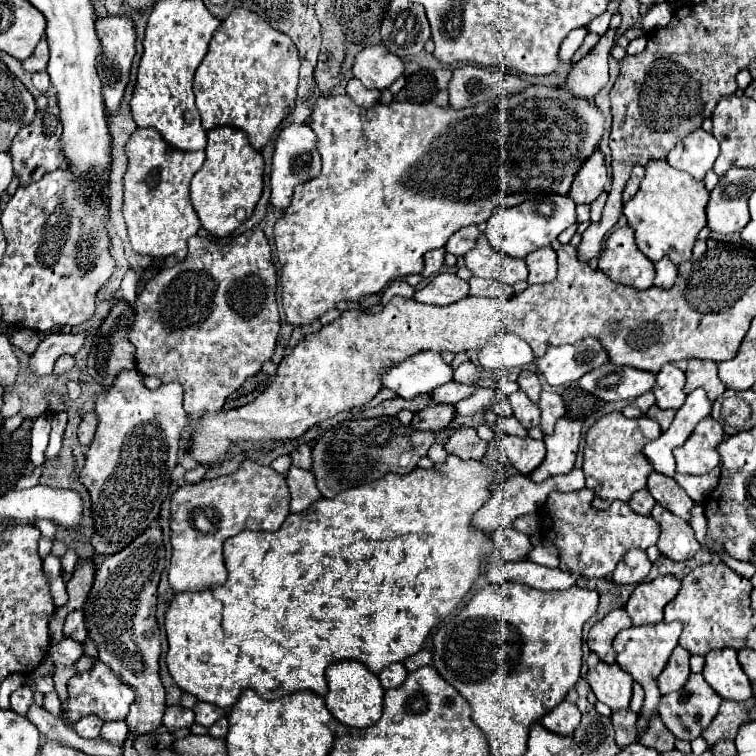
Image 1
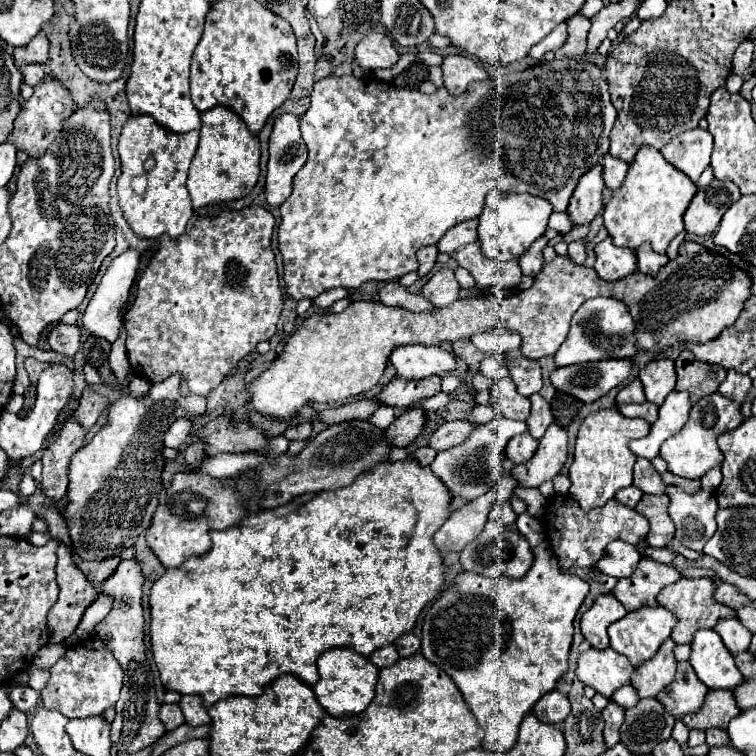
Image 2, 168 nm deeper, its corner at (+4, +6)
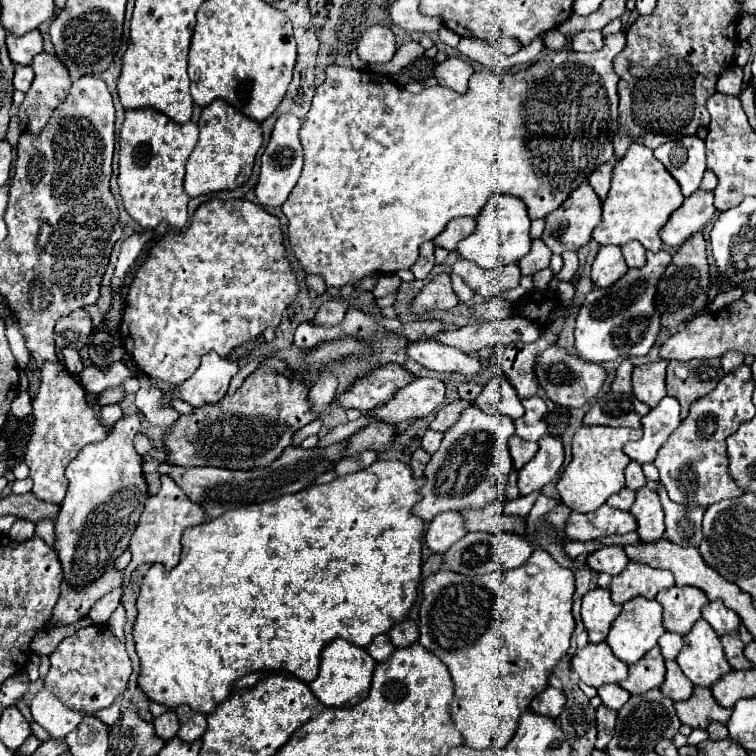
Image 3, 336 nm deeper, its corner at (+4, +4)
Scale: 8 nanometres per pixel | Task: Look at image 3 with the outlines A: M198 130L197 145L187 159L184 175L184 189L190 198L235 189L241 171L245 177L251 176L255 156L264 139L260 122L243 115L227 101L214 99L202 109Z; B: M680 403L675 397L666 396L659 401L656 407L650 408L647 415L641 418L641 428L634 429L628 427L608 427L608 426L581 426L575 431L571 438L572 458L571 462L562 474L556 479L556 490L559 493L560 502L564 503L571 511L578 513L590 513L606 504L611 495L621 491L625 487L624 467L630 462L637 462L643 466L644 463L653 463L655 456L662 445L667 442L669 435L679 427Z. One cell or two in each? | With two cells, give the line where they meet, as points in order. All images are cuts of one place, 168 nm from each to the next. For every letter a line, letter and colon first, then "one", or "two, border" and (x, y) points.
A: one
B: two, border (641, 428), (640, 437), (628, 441), (622, 447), (622, 452), (631, 461)

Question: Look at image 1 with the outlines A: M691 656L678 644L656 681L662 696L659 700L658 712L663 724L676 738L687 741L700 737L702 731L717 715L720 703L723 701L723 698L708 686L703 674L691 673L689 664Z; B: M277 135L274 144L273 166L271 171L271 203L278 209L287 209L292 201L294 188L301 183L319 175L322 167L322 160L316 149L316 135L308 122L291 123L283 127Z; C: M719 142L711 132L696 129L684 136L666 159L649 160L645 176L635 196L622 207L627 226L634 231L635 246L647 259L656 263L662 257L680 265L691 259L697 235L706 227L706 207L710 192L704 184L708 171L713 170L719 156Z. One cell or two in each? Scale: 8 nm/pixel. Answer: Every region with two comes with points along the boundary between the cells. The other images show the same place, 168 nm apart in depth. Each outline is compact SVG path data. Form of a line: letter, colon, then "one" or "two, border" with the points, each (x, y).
A: two, border (691, 673), (681, 688), (662, 696)
B: one
C: two, border (666, 159), (665, 161), (668, 164), (678, 170), (687, 172), (703, 182)

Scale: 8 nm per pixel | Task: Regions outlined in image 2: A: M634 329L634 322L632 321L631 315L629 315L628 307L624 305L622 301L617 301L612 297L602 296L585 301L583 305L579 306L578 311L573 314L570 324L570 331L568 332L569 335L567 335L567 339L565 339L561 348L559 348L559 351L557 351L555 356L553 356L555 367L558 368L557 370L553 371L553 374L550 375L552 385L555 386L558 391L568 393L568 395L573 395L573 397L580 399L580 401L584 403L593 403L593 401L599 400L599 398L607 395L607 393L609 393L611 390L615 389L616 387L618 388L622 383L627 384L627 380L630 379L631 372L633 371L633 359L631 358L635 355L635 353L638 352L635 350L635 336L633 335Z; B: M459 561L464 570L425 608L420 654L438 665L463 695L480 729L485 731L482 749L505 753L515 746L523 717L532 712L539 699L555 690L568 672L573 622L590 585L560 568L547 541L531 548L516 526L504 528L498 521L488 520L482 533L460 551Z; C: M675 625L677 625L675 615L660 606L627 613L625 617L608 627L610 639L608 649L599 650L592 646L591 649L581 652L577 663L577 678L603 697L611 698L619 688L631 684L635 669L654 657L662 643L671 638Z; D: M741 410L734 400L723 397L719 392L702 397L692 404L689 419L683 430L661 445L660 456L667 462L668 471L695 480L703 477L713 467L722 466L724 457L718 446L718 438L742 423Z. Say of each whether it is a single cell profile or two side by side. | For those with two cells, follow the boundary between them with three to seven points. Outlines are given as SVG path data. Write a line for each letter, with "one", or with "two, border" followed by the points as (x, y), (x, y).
A: two, border (630, 358), (628, 356), (623, 358), (603, 358), (601, 360), (569, 364), (558, 368)
B: two, border (532, 548), (532, 564), (529, 570), (518, 578), (503, 575), (488, 577), (464, 570)
C: two, border (609, 646), (622, 654), (636, 667)
D: one

